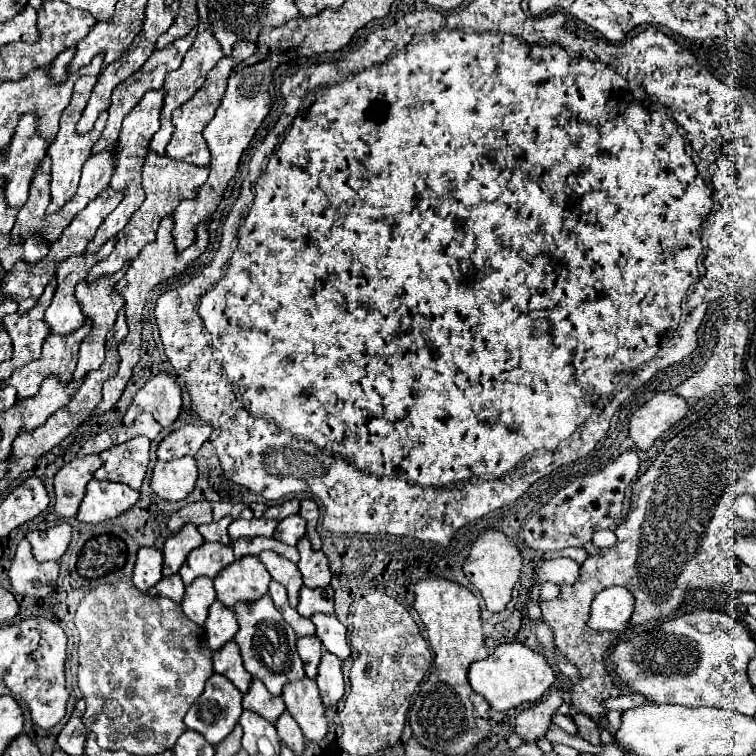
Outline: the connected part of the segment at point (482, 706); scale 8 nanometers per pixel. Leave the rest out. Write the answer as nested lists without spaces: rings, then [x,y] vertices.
[[[426,577],[416,585],[416,603],[422,623],[426,625],[428,643],[434,653],[434,667],[426,685],[420,685],[418,697],[410,709],[412,737],[436,753],[468,753],[490,735],[488,701],[472,691],[468,667],[488,657],[482,637],[478,597],[466,587],[440,577]]]

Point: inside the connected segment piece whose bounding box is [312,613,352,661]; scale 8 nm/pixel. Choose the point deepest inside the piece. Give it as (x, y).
(332, 633)

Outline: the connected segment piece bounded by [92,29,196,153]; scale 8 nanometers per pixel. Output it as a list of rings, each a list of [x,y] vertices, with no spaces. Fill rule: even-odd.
[[[192,29],[192,31],[190,31],[186,37],[182,37],[182,39],[176,39],[174,43],[170,43],[168,47],[164,47],[162,51],[154,51],[154,55],[152,55],[136,73],[132,73],[126,81],[122,81],[122,83],[112,91],[112,105],[110,105],[110,109],[108,109],[110,117],[108,117],[108,123],[106,123],[106,127],[104,127],[104,131],[102,131],[100,139],[98,139],[98,143],[92,147],[94,153],[100,153],[100,151],[106,151],[106,149],[114,147],[114,143],[118,141],[118,135],[120,135],[124,117],[138,105],[138,101],[144,97],[146,91],[160,89],[160,87],[164,85],[166,73],[170,73],[170,71],[174,71],[174,69],[180,67],[182,57],[186,55],[186,51],[188,51],[188,49],[192,47],[192,43],[194,43],[194,37],[196,37],[196,29]]]

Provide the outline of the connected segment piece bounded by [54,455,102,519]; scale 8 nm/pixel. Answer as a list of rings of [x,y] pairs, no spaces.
[[[88,455],[82,459],[74,459],[66,463],[54,477],[54,491],[56,491],[56,503],[54,513],[58,519],[70,519],[76,515],[88,481],[94,477],[94,471],[102,465],[102,459],[98,455]]]

